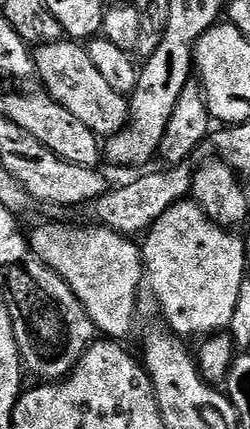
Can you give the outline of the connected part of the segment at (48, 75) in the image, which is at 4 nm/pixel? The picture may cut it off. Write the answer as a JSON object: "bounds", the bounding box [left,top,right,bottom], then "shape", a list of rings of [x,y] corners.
{"bounds":[34,38,129,138],"shape":[[[63,38],[53,44],[41,44],[35,49],[34,59],[36,76],[44,83],[43,91],[62,106],[66,106],[66,110],[70,110],[74,118],[82,121],[82,126],[86,126],[101,138],[114,136],[128,127],[129,97],[107,84],[106,78],[102,78],[98,66],[94,66],[83,43]]]}

